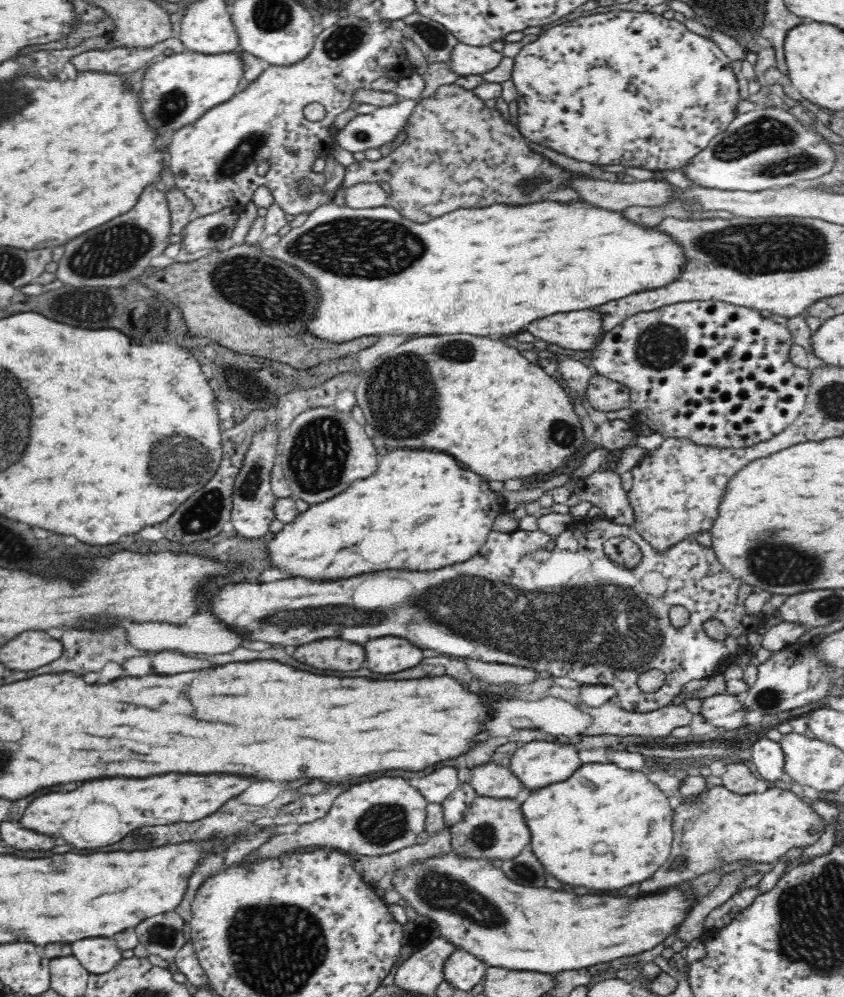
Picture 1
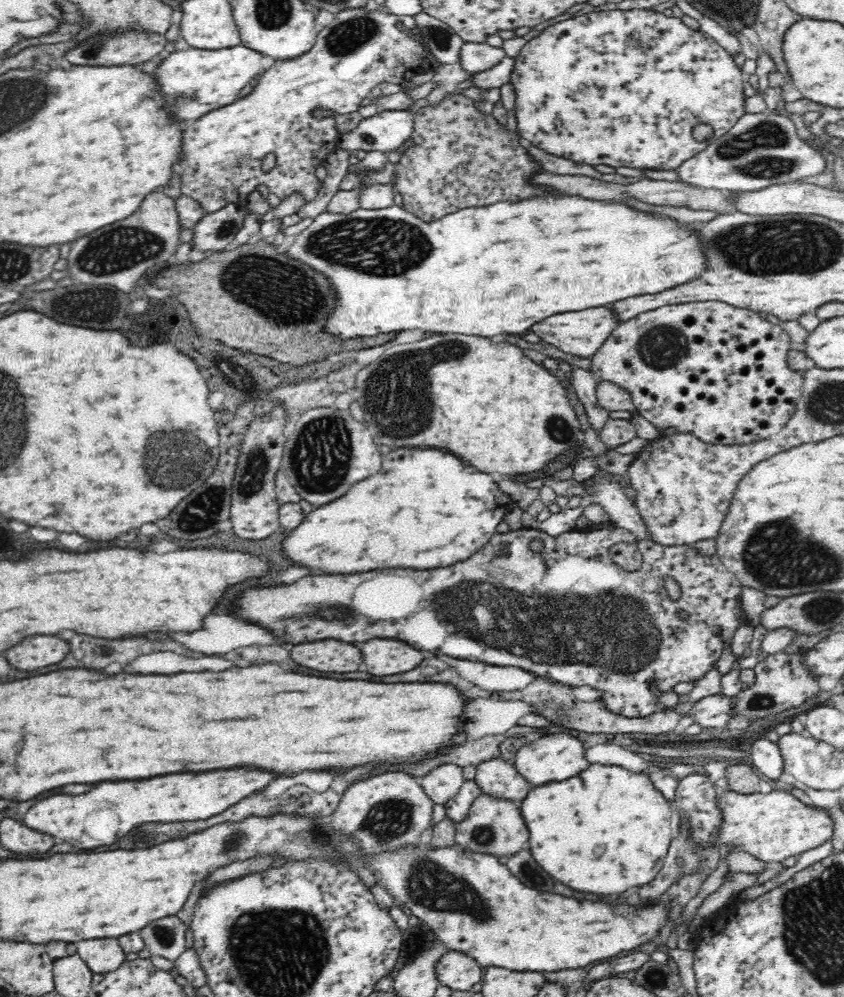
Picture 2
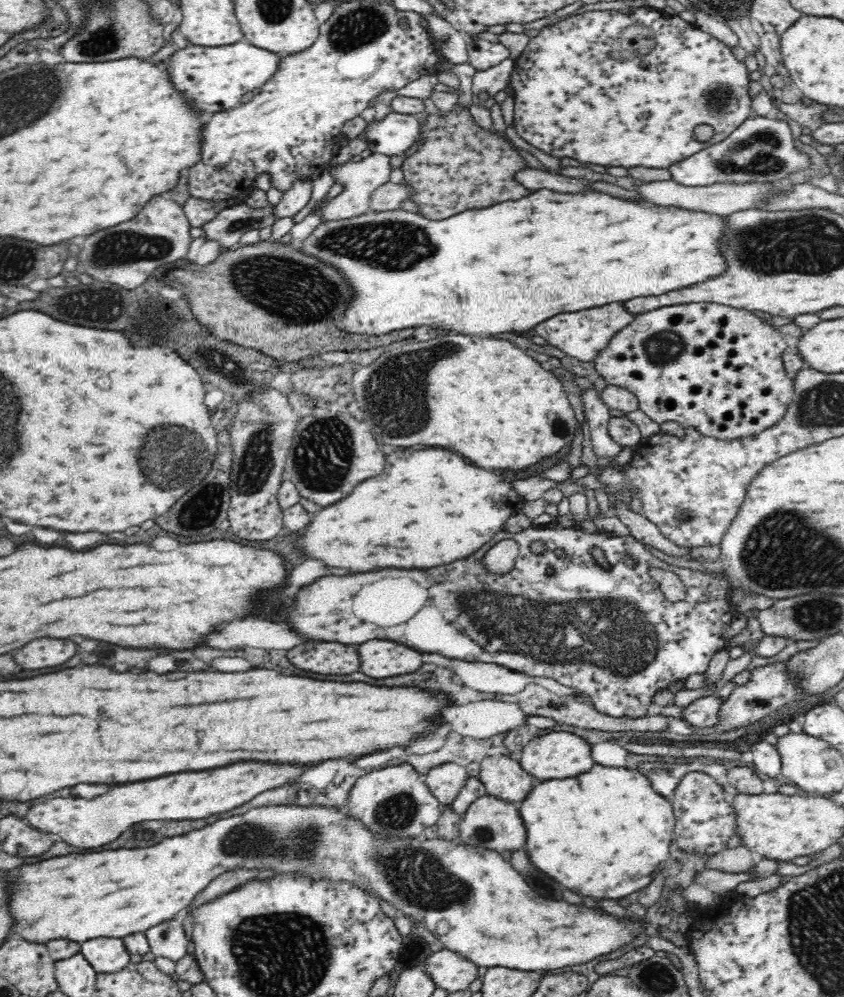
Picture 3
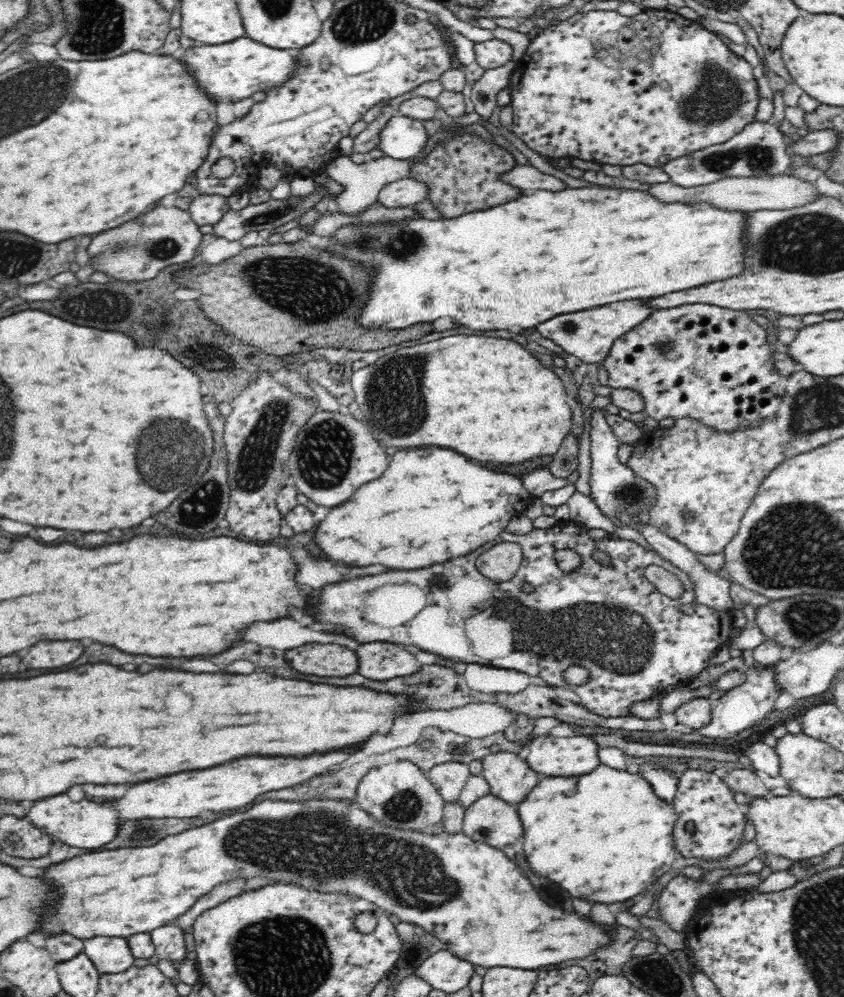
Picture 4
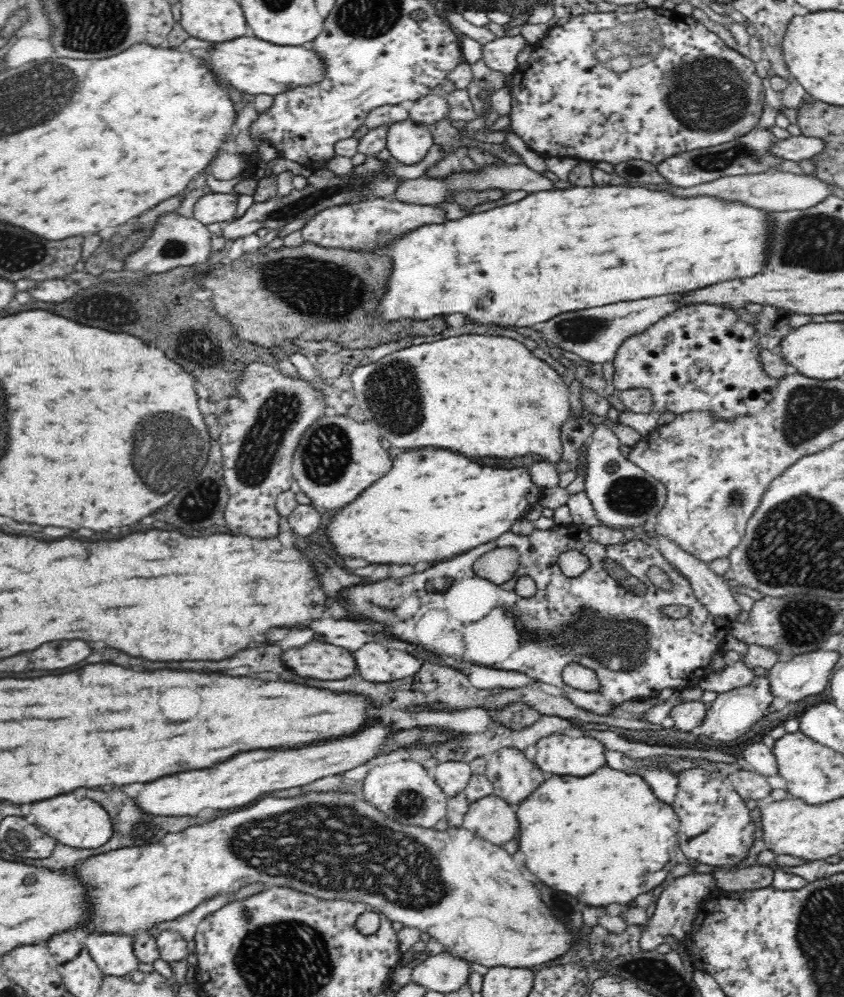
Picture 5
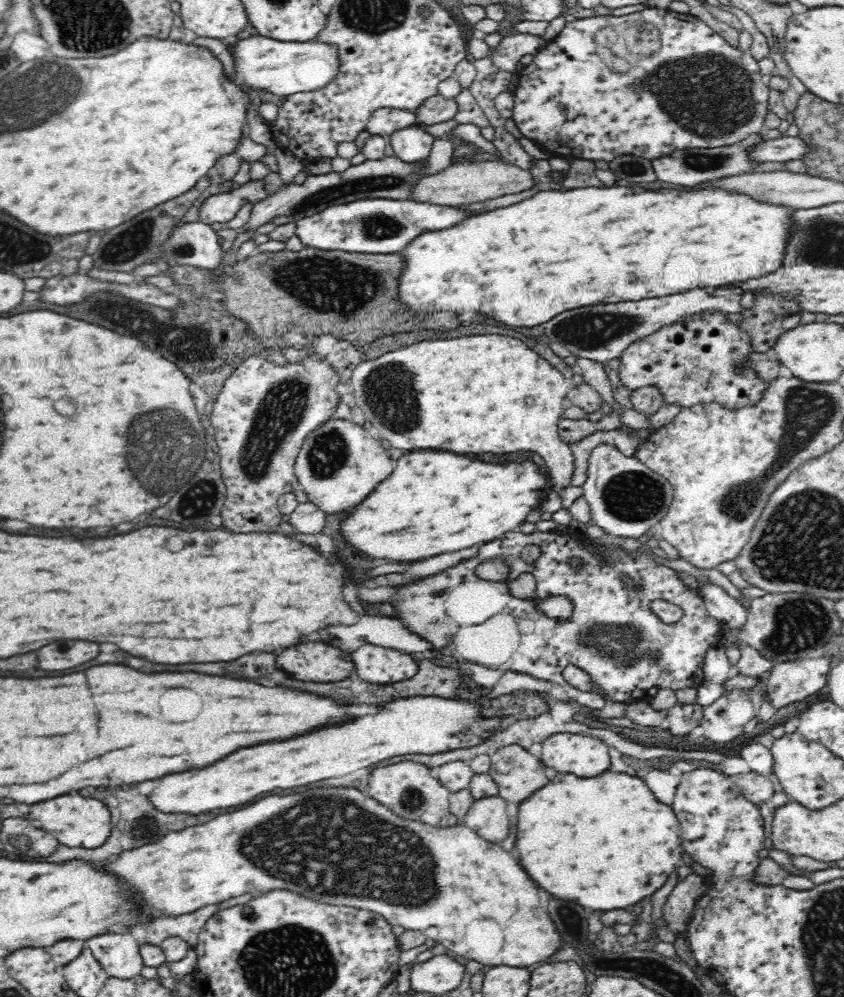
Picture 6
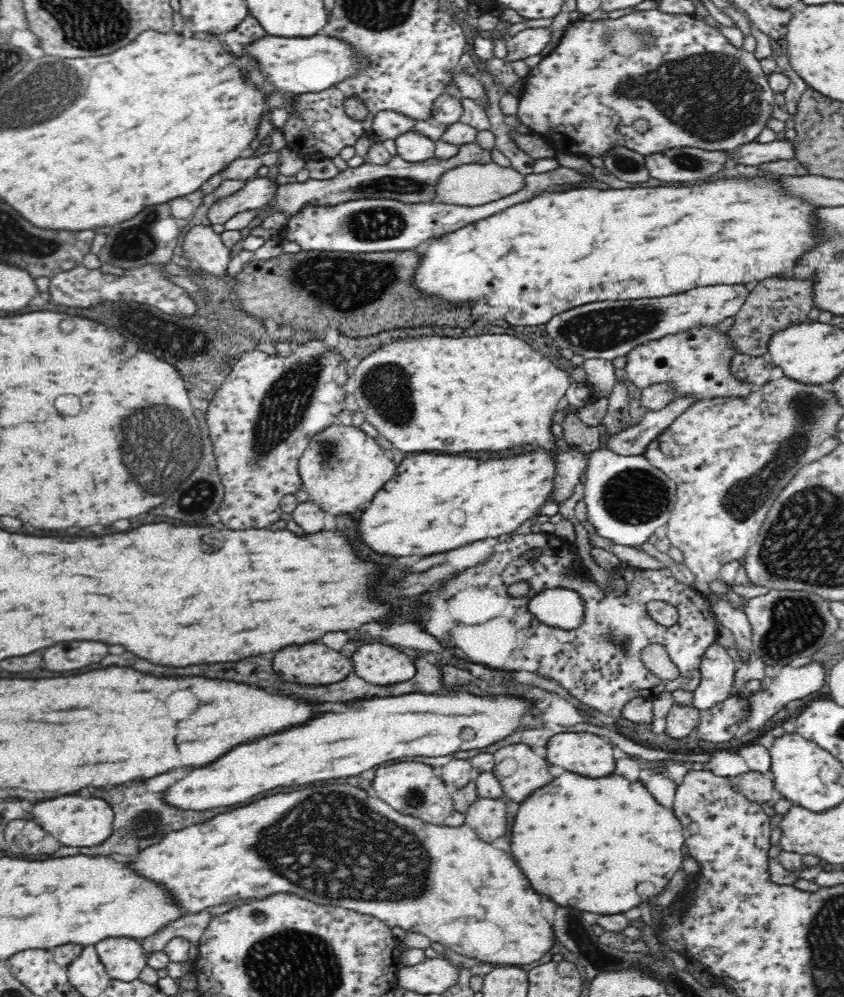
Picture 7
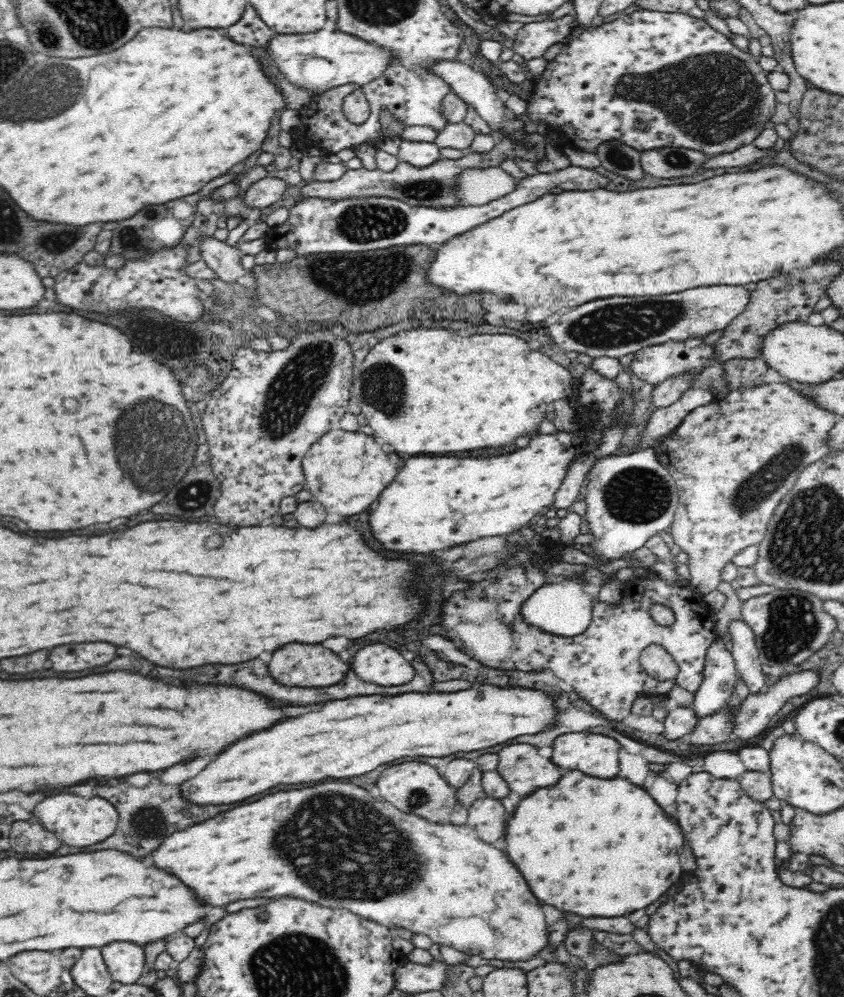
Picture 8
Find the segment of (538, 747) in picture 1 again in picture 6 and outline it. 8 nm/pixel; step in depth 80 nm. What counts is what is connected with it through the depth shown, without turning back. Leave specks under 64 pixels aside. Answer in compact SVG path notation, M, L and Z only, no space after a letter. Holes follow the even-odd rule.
M553 734L542 742L541 760L546 767L554 766L562 774L572 772L582 778L594 778L611 768L609 747L595 736Z

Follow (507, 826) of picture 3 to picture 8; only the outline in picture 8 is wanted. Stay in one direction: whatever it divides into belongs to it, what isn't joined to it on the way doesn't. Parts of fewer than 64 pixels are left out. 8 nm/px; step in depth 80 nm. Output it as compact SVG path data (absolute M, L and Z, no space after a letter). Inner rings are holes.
M482 797L468 806L469 825L484 842L500 840L508 820L504 801Z

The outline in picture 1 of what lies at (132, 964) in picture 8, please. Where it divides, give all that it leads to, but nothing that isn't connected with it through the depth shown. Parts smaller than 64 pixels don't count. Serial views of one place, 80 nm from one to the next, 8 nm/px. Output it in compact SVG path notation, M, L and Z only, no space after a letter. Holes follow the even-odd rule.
M84 938L71 943L73 955L94 974L104 974L123 960L122 949L113 938Z

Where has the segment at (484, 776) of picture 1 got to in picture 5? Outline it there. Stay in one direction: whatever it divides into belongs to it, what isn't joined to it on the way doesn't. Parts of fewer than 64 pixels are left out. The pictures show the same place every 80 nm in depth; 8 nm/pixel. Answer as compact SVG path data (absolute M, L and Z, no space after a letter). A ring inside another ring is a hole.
M504 747L487 761L485 776L492 782L495 796L511 805L519 804L544 784L544 773L518 747Z

